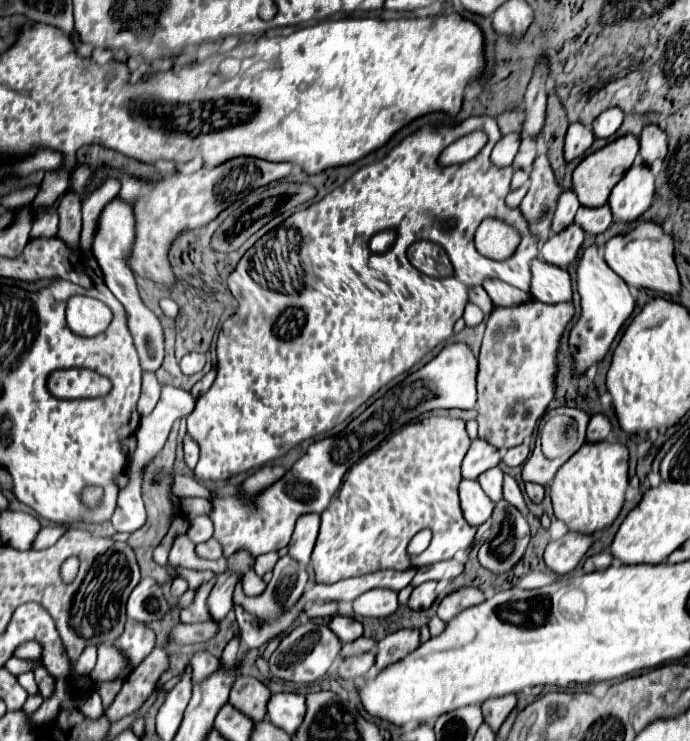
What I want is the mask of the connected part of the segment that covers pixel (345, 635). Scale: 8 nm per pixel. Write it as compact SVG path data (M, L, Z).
M336 615L336 617L332 617L330 627L340 637L342 643L350 643L350 641L356 641L358 637L362 637L362 623L356 621L354 617Z

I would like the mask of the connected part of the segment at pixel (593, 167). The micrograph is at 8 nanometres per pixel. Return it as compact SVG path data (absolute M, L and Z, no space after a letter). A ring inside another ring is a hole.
M634 135L618 137L616 141L608 143L600 151L588 155L576 169L574 169L574 193L582 207L600 207L608 203L612 187L626 175L626 171L634 165L638 155L638 139Z

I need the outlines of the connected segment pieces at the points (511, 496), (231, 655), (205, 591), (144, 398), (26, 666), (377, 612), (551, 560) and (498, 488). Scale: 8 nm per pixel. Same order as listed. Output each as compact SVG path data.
M508 473L504 475L504 499L506 499L508 503L512 503L514 507L518 507L520 511L526 511L524 495L522 495L522 491L520 491L518 483L516 483Z
M234 637L222 651L222 657L220 657L222 667L232 669L236 665L236 661L238 661L238 653L240 653L240 641L238 641L238 637Z
M214 579L200 585L198 591L196 591L196 597L194 597L194 603L180 611L180 621L182 623L198 623L198 621L212 621L212 615L208 613L208 607L206 607L206 599L210 595L210 589L214 587Z
M142 373L142 395L137 403L137 410L144 416L152 413L160 397L160 383L156 379L156 373Z
M10 657L4 665L12 675L20 675L26 671L34 671L36 667L42 667L42 659L20 659L20 657Z
M390 589L366 591L352 603L354 613L362 617L386 617L398 609L398 593Z
M566 533L562 539L548 543L544 551L544 561L556 575L568 575L580 563L592 541L594 535Z
M492 467L492 469L484 471L478 477L478 483L494 503L498 503L502 499L502 469L500 467Z

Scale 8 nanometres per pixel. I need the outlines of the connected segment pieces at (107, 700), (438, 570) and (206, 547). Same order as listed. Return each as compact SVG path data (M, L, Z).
M122 681L102 682L99 684L98 691L102 699L102 705L104 705L104 711L110 707L110 703L114 701L120 687L122 687Z
M454 559L438 561L438 563L432 563L432 565L420 567L410 585L412 587L418 587L418 585L422 585L426 581L442 581L442 579L450 581L450 579L458 577L462 571L464 571L464 565L458 563L458 561L454 561Z
M208 539L208 541L196 545L196 553L202 559L220 559L222 557L222 547L220 547L220 543L216 539Z

